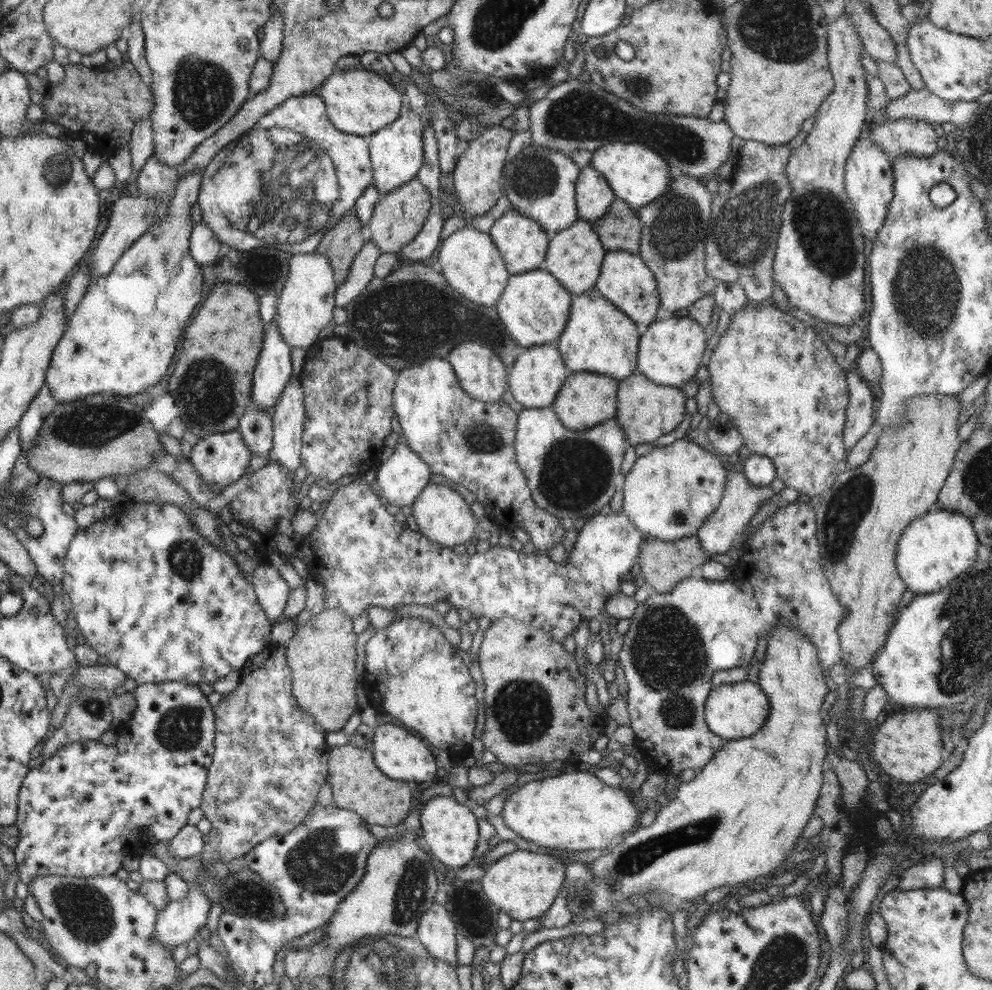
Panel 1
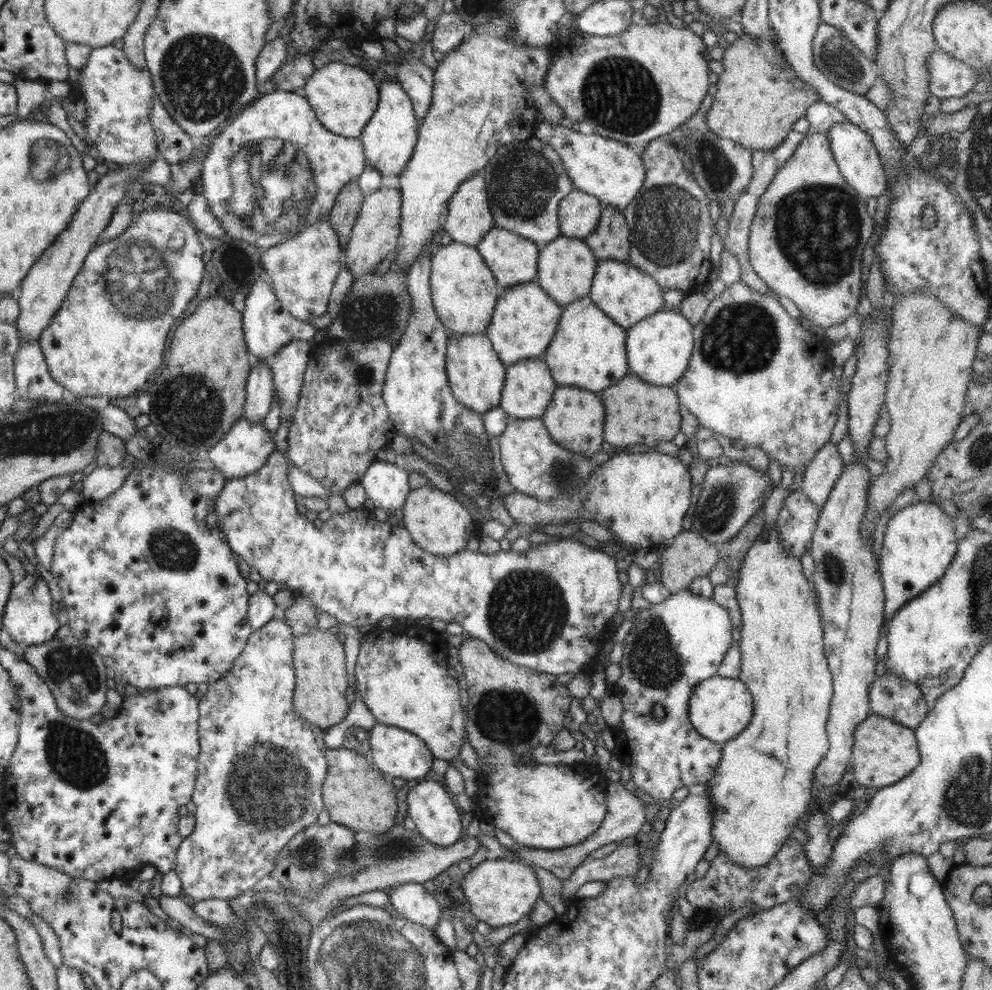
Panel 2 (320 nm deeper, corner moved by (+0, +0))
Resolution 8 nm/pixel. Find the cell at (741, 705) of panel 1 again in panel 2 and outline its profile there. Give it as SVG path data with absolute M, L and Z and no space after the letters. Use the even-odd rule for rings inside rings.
M720 675L704 679L692 691L689 702L689 719L692 726L708 740L725 743L734 738L753 717L753 699L746 685L738 678L726 678Z

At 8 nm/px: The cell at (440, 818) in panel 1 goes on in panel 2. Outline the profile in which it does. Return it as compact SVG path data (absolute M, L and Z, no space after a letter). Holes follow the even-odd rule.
M427 779L427 781L414 783L414 788L410 788L407 794L408 809L407 814L413 819L416 831L420 833L426 841L435 846L452 846L461 839L462 811L454 805L450 792L438 781Z

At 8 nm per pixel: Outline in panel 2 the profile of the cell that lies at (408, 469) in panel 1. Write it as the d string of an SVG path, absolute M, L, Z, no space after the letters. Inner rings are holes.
M375 460L358 481L364 487L367 498L374 503L375 508L391 509L403 508L406 497L411 491L408 485L409 471L406 468L399 468L395 464L386 461Z

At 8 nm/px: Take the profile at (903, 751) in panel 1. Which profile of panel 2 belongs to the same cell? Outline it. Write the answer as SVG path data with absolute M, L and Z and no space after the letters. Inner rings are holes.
M870 713L853 732L851 760L854 778L862 787L874 791L893 785L910 774L920 762L915 732L889 718Z

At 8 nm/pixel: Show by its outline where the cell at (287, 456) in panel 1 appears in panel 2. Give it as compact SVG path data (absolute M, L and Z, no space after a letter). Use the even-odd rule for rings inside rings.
M290 341L270 361L276 397L281 400L281 422L285 416L293 419L296 412L311 349L308 341Z

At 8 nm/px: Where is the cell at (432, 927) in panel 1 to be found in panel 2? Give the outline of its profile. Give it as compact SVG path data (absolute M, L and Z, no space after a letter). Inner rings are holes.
M418 883L397 885L389 901L402 917L432 932L442 918L442 904Z

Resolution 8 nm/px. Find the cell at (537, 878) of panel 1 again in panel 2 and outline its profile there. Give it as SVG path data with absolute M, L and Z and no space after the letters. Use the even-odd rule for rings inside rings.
M502 858L486 859L474 867L462 880L462 888L468 899L472 914L480 922L490 926L506 926L522 920L533 910L534 903L541 898L539 878L524 862L504 860Z

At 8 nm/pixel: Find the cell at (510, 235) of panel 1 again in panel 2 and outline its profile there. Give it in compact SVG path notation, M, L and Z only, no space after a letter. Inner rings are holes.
M495 226L484 235L484 238L476 247L486 266L492 271L501 290L514 286L516 283L535 281L537 260L540 252L540 248L535 242L521 237L510 230L500 229Z

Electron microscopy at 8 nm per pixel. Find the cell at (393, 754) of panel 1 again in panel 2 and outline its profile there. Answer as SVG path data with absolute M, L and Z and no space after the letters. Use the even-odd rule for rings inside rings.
M382 723L374 724L369 731L373 762L379 767L378 770L381 770L389 778L397 776L404 778L406 781L410 781L412 778L415 780L426 777L431 769L434 757L420 737L400 727L388 726Z

